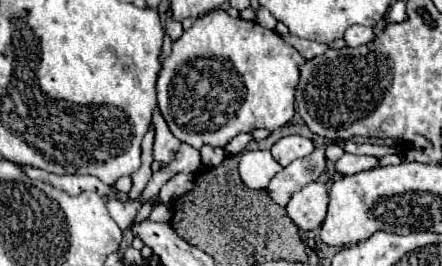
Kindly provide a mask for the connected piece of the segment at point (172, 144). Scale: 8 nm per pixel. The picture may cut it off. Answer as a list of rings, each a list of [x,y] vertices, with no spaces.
[[[159,110],[153,114],[153,126],[155,126],[153,160],[161,164],[169,164],[175,158],[181,142],[171,134],[171,130],[167,130],[167,124],[163,122],[163,116],[159,114]]]

